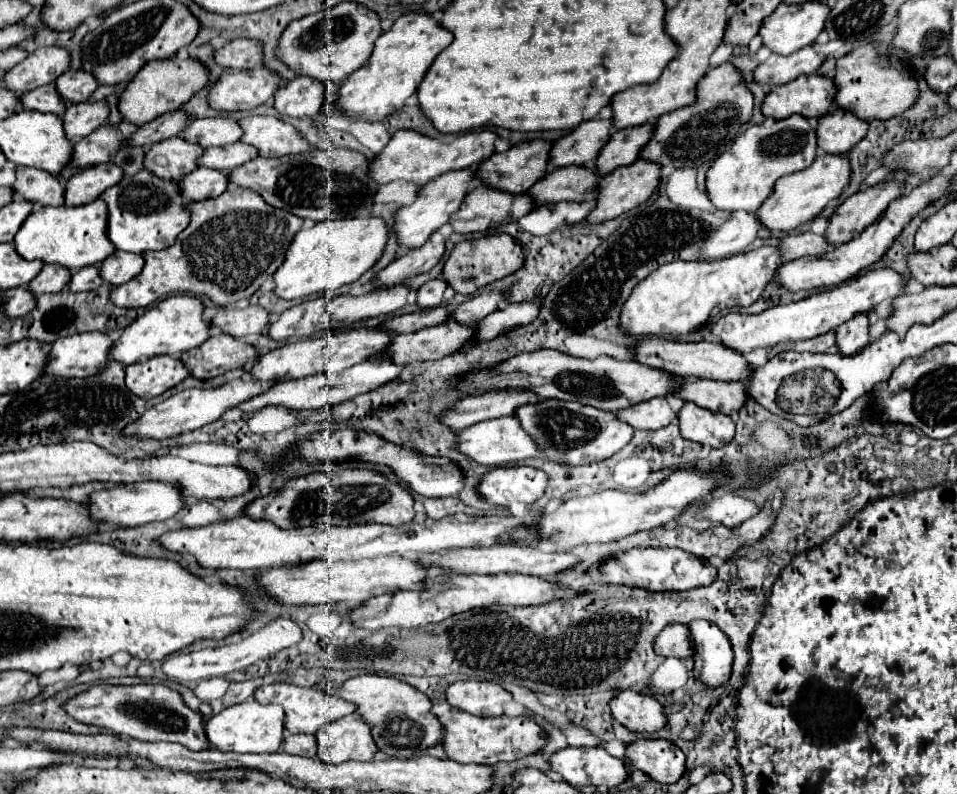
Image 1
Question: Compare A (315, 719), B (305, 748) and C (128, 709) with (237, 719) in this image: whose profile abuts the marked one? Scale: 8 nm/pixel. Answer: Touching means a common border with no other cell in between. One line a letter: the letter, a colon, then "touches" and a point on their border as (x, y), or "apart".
A: touches (276, 704)
B: touches (282, 741)
C: touches (206, 736)

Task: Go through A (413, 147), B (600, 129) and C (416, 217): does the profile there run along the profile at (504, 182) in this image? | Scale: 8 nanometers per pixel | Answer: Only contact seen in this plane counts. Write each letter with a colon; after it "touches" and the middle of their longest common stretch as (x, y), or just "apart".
A: touches (486, 159)
B: touches (550, 154)
C: touches (475, 173)

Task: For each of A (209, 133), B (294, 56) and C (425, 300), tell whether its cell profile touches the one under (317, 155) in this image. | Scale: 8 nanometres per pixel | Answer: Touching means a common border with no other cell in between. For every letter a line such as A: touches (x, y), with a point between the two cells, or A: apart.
A: apart
B: apart
C: apart

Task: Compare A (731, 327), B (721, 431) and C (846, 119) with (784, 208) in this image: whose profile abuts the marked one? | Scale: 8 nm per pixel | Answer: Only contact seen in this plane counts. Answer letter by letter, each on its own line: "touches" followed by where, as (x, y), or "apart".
A: apart
B: apart
C: touches (832, 153)

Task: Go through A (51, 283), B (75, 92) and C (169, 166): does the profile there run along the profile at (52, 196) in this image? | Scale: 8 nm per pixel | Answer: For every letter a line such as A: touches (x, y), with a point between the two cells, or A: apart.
A: apart
B: apart
C: apart

